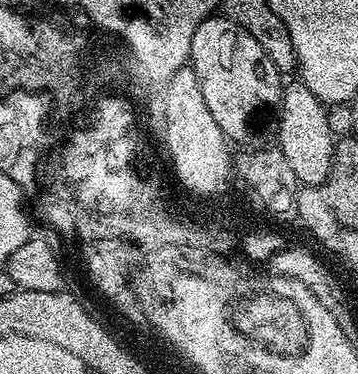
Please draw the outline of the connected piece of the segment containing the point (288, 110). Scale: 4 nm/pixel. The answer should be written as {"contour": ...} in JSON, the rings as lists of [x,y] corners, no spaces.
{"contour":[[[294,82],[294,84],[287,83],[283,87],[280,107],[277,109],[276,146],[282,151],[284,158],[288,158],[288,166],[292,166],[292,174],[296,174],[299,185],[322,186],[328,178],[336,137],[328,126],[327,111],[327,105],[323,104],[320,98],[316,98],[316,94],[308,90],[308,86]]]}

